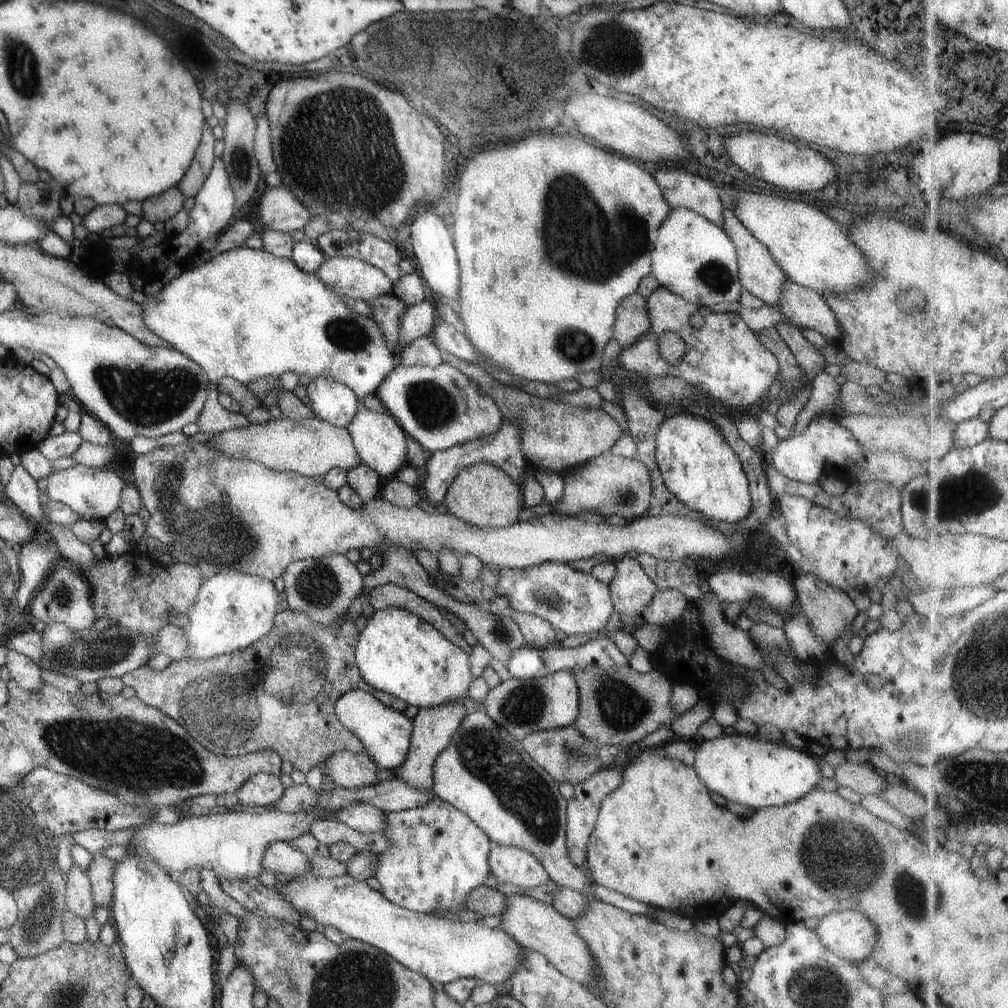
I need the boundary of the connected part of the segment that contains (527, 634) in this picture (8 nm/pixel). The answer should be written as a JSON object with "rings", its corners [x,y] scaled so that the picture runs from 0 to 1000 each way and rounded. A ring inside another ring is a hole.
{"rings":[[[504,606],[507,615],[513,619],[522,641],[529,643],[543,643],[552,639],[551,623],[542,615],[529,609]]]}

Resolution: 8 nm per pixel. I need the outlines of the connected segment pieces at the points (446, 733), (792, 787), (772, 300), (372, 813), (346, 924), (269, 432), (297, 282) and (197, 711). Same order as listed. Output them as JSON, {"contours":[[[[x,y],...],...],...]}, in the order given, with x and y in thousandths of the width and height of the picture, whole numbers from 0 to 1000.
{"contours":[[[[458,693],[445,694],[438,700],[415,701],[412,710],[408,713],[409,724],[402,754],[400,754],[400,758],[396,758],[394,762],[389,763],[389,772],[395,772],[398,776],[402,776],[404,780],[414,782],[414,784],[427,784],[429,782],[430,754],[432,754],[434,747],[445,738],[447,728],[453,724],[457,712],[463,706],[458,695]]],[[[729,726],[692,735],[687,761],[703,786],[751,804],[787,796],[809,781],[811,774],[815,772],[811,749],[809,743],[793,744],[777,735],[761,736]]],[[[723,207],[717,208],[717,222],[715,222],[715,226],[729,245],[733,282],[739,288],[743,289],[743,292],[746,292],[749,296],[753,296],[757,302],[761,304],[771,303],[777,280],[782,278],[782,276],[779,274],[777,268],[771,264],[771,260],[767,258],[767,254],[763,252],[763,248],[737,226],[735,220],[727,214],[727,211]]],[[[350,796],[344,802],[332,806],[332,813],[354,825],[380,825],[382,808],[375,802]]],[[[307,866],[289,872],[281,878],[273,878],[275,885],[283,895],[287,895],[297,907],[306,909],[313,916],[332,921],[340,931],[358,933],[368,939],[388,948],[398,958],[421,968],[426,974],[441,976],[452,970],[469,970],[486,977],[497,976],[513,962],[519,954],[520,940],[511,935],[505,927],[493,921],[483,921],[473,914],[451,915],[443,911],[426,907],[414,907],[386,895],[375,883],[368,882],[362,873],[352,873],[344,866],[330,871],[313,871]]],[[[282,413],[263,421],[247,420],[243,425],[212,431],[202,439],[205,444],[215,446],[225,454],[257,458],[273,468],[291,467],[307,474],[319,473],[327,464],[345,467],[359,459],[342,424],[333,424],[314,415],[295,418]]],[[[237,244],[210,252],[206,259],[191,266],[182,262],[154,294],[142,291],[142,295],[143,299],[138,301],[142,321],[196,361],[209,381],[221,373],[243,382],[253,375],[291,369],[311,376],[332,377],[342,381],[355,395],[362,395],[370,391],[390,365],[390,350],[382,343],[382,335],[372,317],[344,306],[336,292],[328,290],[311,271],[299,270],[288,256],[274,255],[261,247]]],[[[391,579],[372,581],[359,586],[348,599],[340,613],[336,613],[328,621],[320,621],[311,617],[299,607],[289,604],[273,609],[271,621],[263,631],[257,633],[239,645],[233,645],[219,651],[211,651],[207,655],[171,655],[161,665],[154,665],[142,659],[138,663],[124,667],[119,671],[120,677],[134,685],[140,696],[156,702],[171,712],[193,736],[202,743],[224,751],[241,750],[257,744],[271,744],[279,754],[289,756],[290,762],[303,768],[311,760],[317,760],[324,750],[330,746],[346,745],[350,748],[361,746],[360,738],[344,723],[337,721],[331,705],[332,694],[347,685],[360,685],[369,688],[378,698],[390,704],[400,706],[405,698],[394,691],[368,683],[359,673],[351,654],[351,643],[354,639],[354,627],[350,617],[358,611],[360,601],[368,601],[370,605],[390,603],[404,604],[419,613],[432,625],[435,625],[447,639],[465,649],[467,642],[459,635],[457,629],[451,627],[447,617],[441,613],[440,605],[426,599],[424,595],[412,591],[407,585],[396,583]]]]}

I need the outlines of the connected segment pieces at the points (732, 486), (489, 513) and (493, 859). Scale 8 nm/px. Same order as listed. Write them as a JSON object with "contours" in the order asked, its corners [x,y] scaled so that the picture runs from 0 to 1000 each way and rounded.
{"contours":[[[[672,409],[654,421],[650,454],[662,486],[684,506],[713,518],[731,518],[745,506],[743,481],[733,455],[701,416]]],[[[474,458],[455,466],[445,480],[438,501],[443,509],[459,518],[476,523],[500,523],[513,517],[513,510],[519,503],[514,496],[516,484],[490,460]]],[[[489,837],[483,847],[483,857],[485,867],[501,878],[527,881],[541,877],[544,873],[541,861],[533,852],[513,840]]]]}

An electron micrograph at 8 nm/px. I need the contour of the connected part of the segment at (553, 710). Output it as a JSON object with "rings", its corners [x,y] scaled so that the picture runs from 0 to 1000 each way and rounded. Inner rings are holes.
{"rings":[[[563,664],[554,665],[536,674],[515,675],[506,672],[487,682],[483,686],[478,699],[483,710],[485,710],[493,720],[499,721],[514,735],[519,734],[521,730],[525,730],[525,728],[529,728],[529,726],[559,722],[566,719],[570,712],[572,712],[573,700],[574,685],[572,683],[572,677],[570,677],[569,669]]]}

